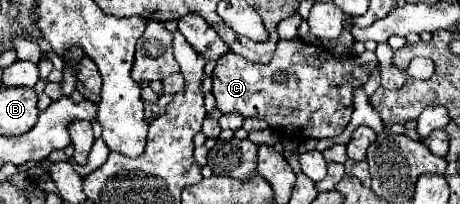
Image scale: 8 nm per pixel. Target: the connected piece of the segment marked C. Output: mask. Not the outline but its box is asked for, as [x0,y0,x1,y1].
[212,38,376,142]

